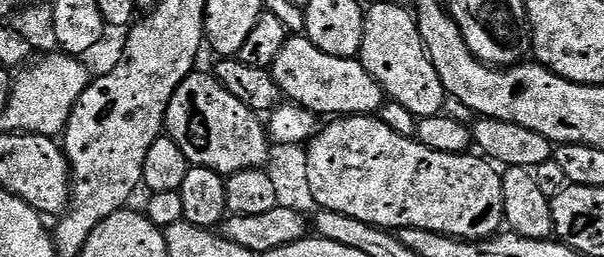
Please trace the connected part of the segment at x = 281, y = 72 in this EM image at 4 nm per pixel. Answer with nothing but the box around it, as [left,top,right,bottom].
[269,34,385,118]

